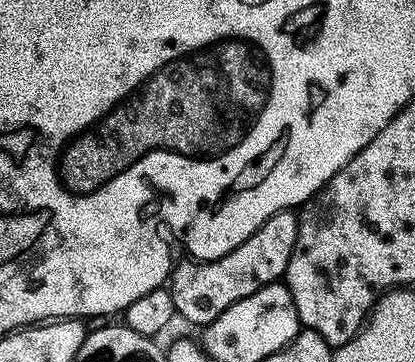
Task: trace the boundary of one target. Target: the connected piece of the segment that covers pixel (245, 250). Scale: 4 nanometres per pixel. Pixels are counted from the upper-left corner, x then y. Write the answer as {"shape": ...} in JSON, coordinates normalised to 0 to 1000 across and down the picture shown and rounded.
{"shape":[[[711,577],[675,583],[547,710],[499,727],[465,715],[451,715],[446,727],[429,724],[410,757],[407,820],[414,845],[436,854],[439,870],[460,895],[484,898],[494,909],[557,843],[643,787],[675,779],[696,746],[708,704],[720,616],[723,591]]]}

